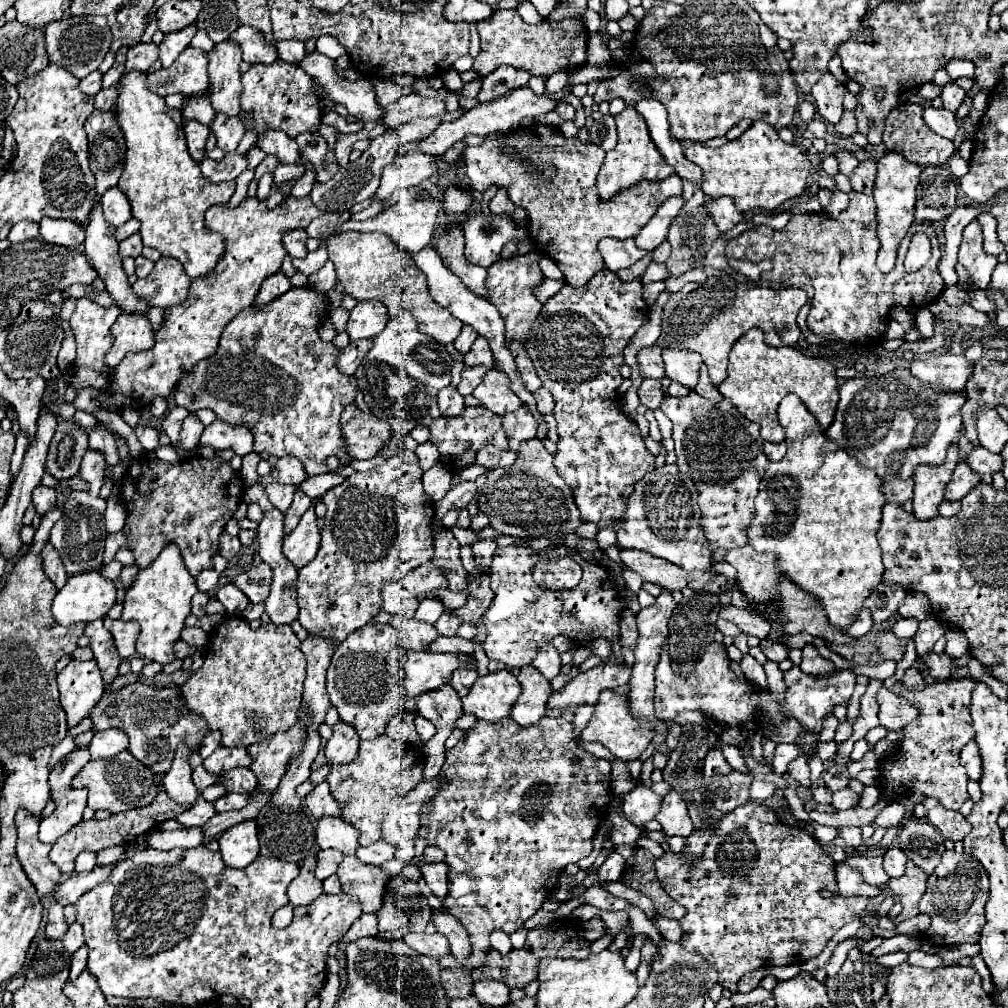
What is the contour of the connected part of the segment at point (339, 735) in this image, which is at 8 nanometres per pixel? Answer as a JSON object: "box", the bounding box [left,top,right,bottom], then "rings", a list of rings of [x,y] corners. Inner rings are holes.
{"box":[325,722,359,766],"rings":[[[339,722],[333,726],[333,736],[325,744],[325,756],[327,764],[337,766],[337,764],[349,764],[357,758],[359,752],[359,736],[353,730],[351,724]]]}

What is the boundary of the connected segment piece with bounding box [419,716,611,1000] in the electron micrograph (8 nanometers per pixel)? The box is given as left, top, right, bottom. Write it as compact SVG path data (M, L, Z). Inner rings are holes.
M543 716L539 724L525 728L505 718L493 724L477 720L475 728L467 730L455 748L447 752L441 774L449 778L449 784L423 806L419 836L427 838L431 846L439 846L447 852L449 894L443 904L447 912L469 930L473 942L473 954L465 962L459 962L453 954L439 960L443 986L453 1000L471 996L471 970L483 964L489 934L493 930L513 934L521 928L525 920L541 908L545 898L555 892L559 874L569 864L577 864L591 854L593 838L611 804L611 762L585 752L573 740L571 722L567 720ZM573 758L579 758L579 762L573 764Z

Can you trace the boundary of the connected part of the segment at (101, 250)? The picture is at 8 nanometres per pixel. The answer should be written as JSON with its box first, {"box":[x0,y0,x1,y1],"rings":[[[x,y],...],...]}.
{"box":[85,204,151,314],"rings":[[[97,204],[91,212],[91,222],[85,228],[85,256],[89,258],[89,262],[95,266],[95,270],[99,272],[99,278],[105,282],[107,292],[111,294],[111,298],[115,300],[115,304],[123,310],[123,312],[133,312],[133,314],[145,314],[151,306],[145,304],[141,298],[137,298],[137,294],[133,292],[131,284],[129,284],[129,276],[123,270],[121,264],[121,256],[119,256],[119,242],[113,236],[115,226],[111,226],[109,222],[105,222],[103,212],[101,212],[101,204]]]}

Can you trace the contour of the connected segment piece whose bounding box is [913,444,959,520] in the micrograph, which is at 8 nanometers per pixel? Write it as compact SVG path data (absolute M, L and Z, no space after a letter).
M953 444L947 450L947 462L941 466L919 466L915 470L915 496L913 514L917 520L931 520L939 514L939 504L945 500L945 486L957 466L959 448Z

